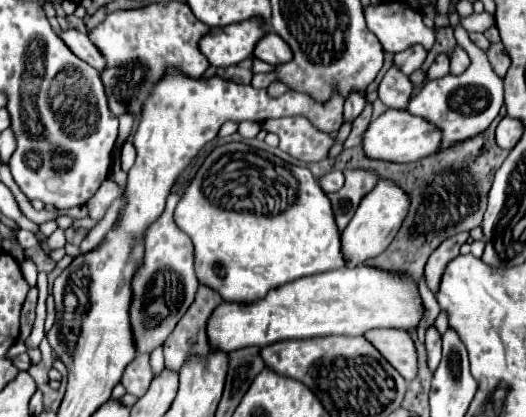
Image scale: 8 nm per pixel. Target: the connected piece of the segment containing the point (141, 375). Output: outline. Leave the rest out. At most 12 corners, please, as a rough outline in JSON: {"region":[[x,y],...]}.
{"region":[[139,353],[127,365],[121,383],[141,397],[153,373],[149,353]]}

